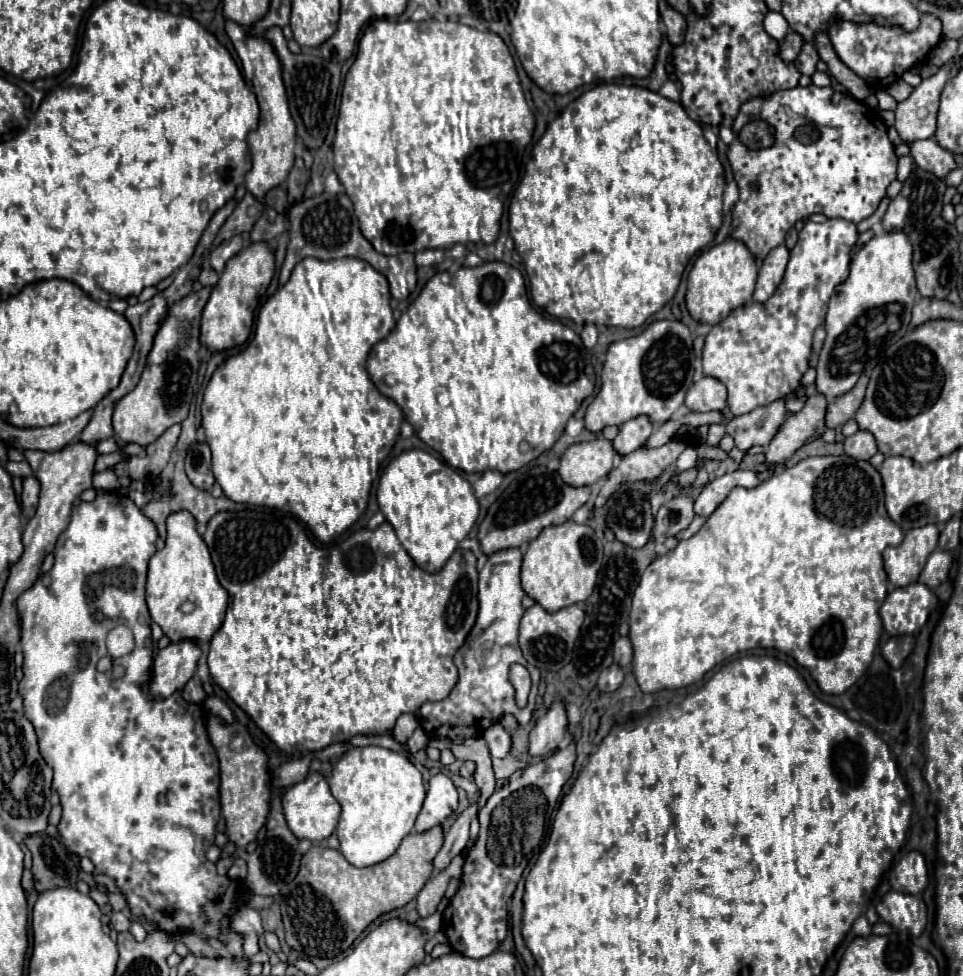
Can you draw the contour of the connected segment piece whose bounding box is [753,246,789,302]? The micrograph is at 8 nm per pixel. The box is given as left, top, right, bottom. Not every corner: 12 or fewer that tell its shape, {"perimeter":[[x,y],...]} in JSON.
{"perimeter":[[777,246],[763,260],[755,302],[775,294],[789,262],[787,246]]}

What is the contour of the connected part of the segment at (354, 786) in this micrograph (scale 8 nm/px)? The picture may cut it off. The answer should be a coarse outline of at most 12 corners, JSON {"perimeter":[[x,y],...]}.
{"perimeter":[[381,746],[345,752],[329,788],[343,856],[387,860],[425,800],[421,772]]}

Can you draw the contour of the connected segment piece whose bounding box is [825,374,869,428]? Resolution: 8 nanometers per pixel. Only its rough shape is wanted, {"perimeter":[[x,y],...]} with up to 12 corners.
{"perimeter":[[863,374],[849,394],[827,406],[827,428],[843,426],[865,398],[869,378]]}

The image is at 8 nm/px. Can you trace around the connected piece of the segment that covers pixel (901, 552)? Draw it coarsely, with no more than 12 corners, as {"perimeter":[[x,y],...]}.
{"perimeter":[[935,524],[913,528],[883,552],[891,586],[919,578],[937,548]]}

